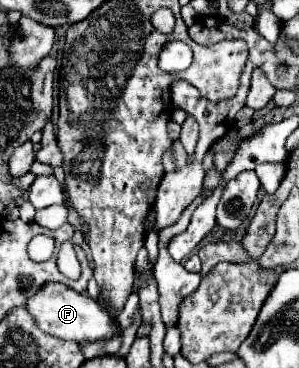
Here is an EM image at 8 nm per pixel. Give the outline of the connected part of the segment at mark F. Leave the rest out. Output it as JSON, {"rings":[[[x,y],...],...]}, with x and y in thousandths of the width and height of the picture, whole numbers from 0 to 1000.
{"rings":[[[161,769],[161,780],[134,785],[107,813],[94,813],[94,851],[120,867],[127,889],[194,921],[227,921],[254,932],[288,932],[288,927],[334,927],[334,921],[368,921],[401,899],[401,883],[375,867],[348,834],[328,829],[328,818],[301,813],[288,796],[268,802],[201,769]]]}

